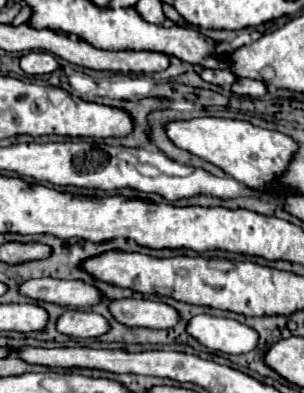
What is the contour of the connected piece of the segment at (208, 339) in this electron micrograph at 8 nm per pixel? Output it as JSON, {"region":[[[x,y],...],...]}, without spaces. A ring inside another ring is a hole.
{"region":[[[193,316],[187,324],[187,334],[197,338],[209,350],[225,354],[245,354],[257,346],[257,332],[237,320],[219,316]]]}

